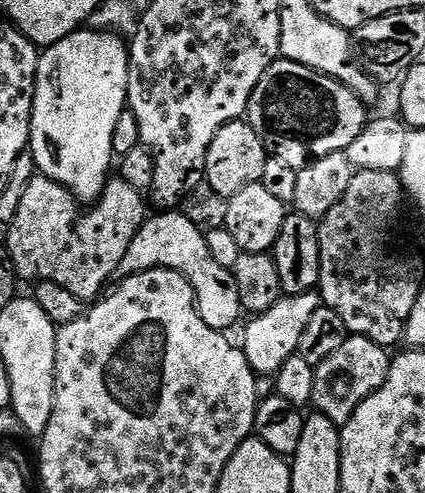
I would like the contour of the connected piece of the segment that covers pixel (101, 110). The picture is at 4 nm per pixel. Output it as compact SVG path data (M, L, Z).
M90 27L76 29L65 39L46 46L39 54L29 150L36 170L65 186L76 202L98 201L108 183L107 172L111 169L111 157L115 153L113 135L121 115L127 109L128 56L129 49L122 36Z

